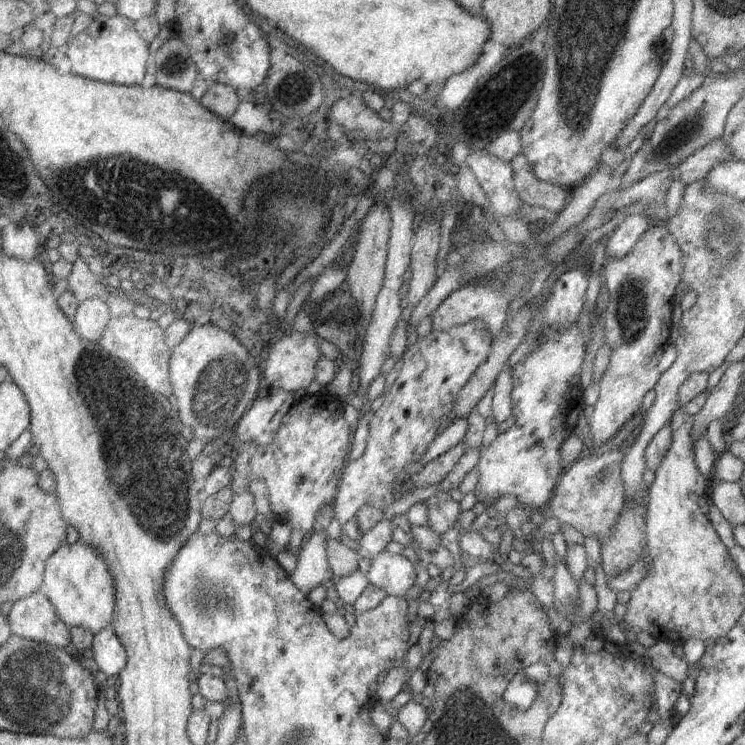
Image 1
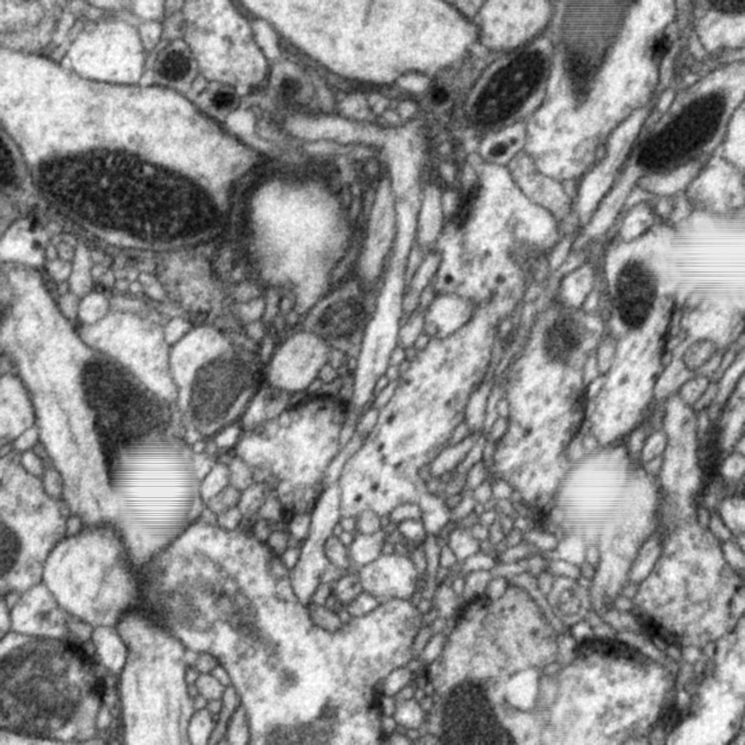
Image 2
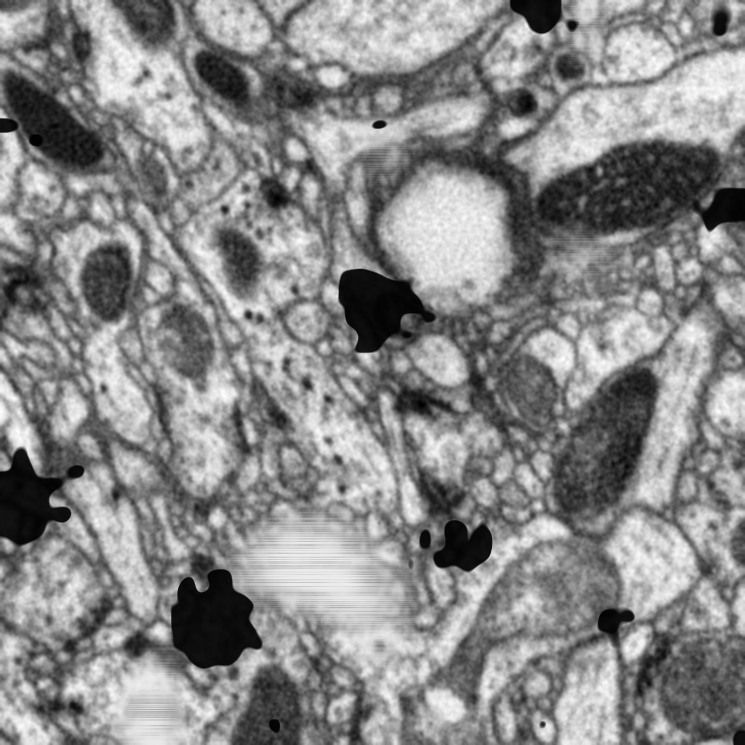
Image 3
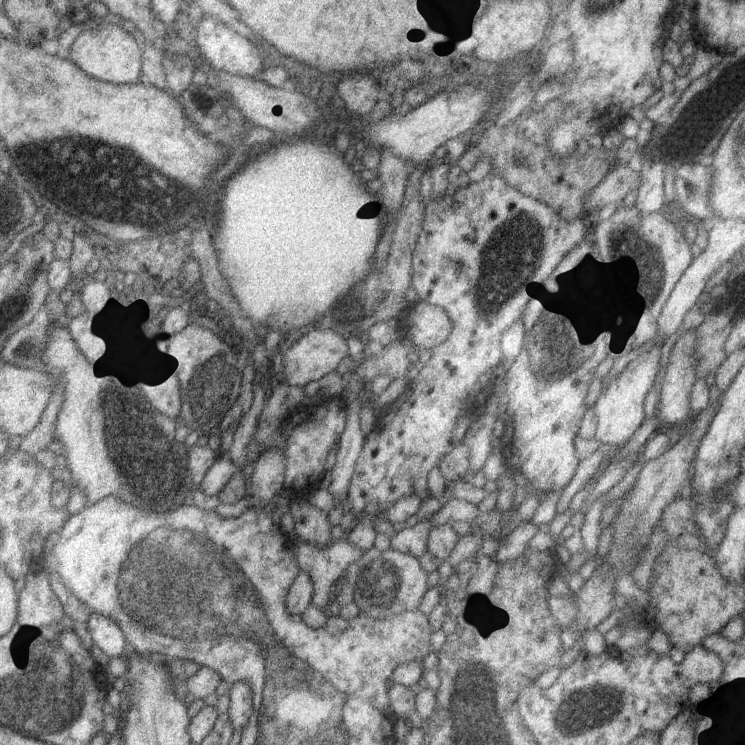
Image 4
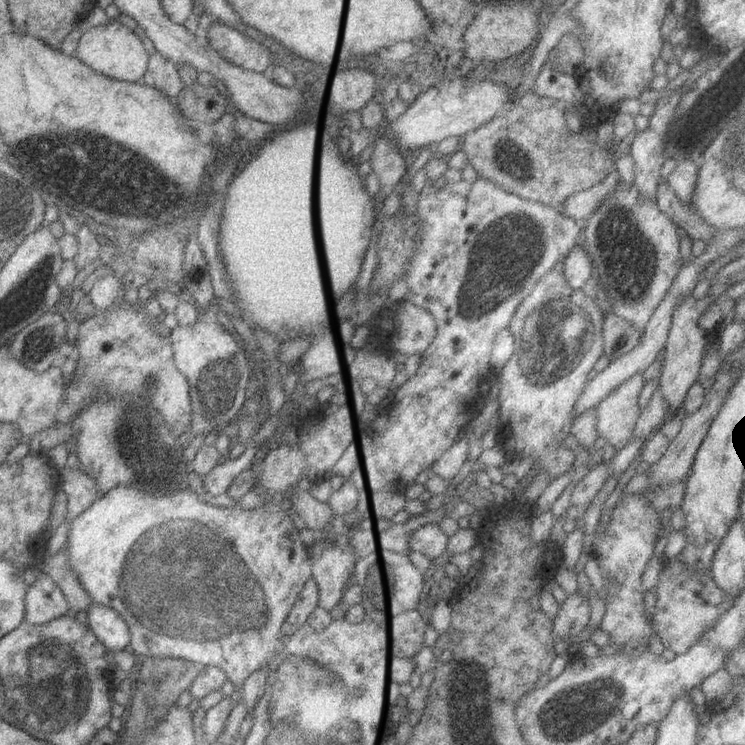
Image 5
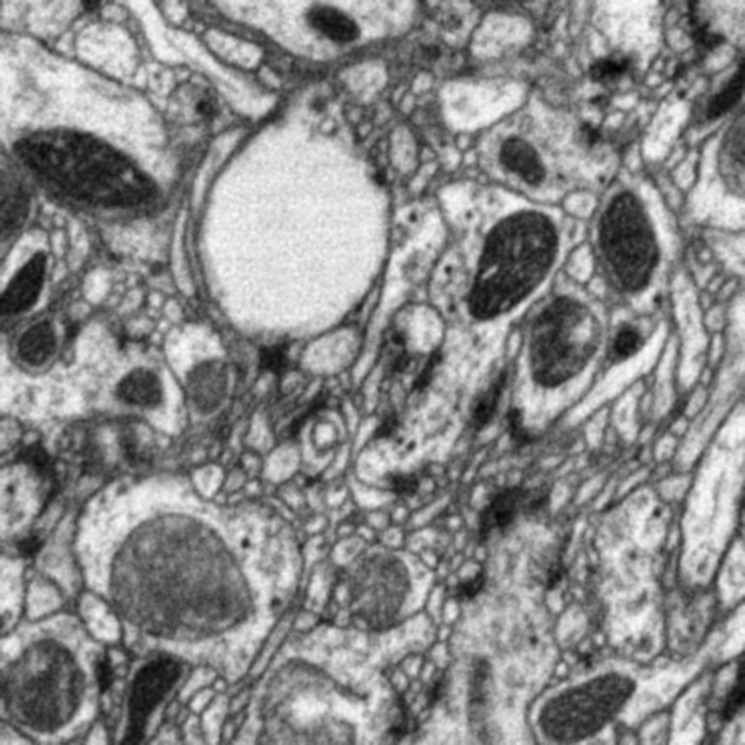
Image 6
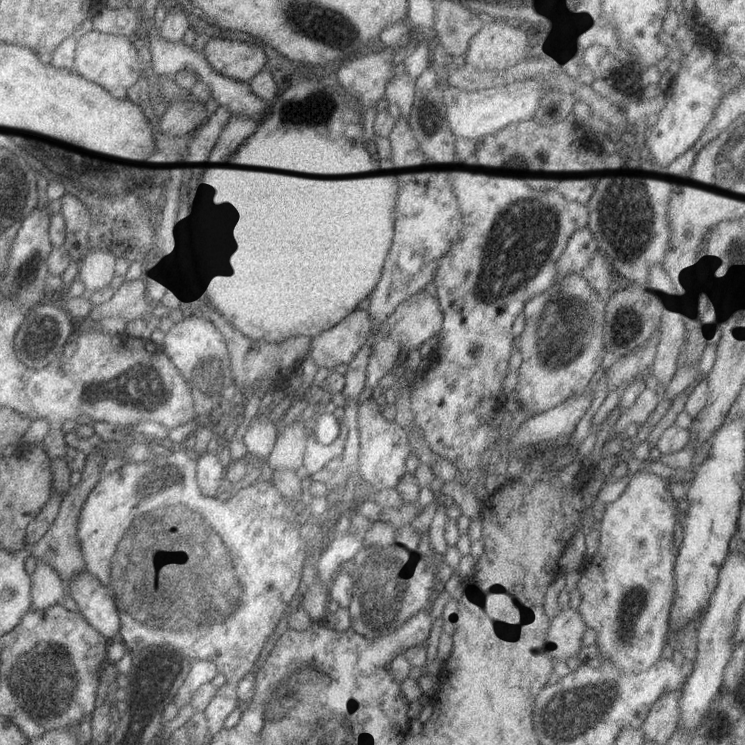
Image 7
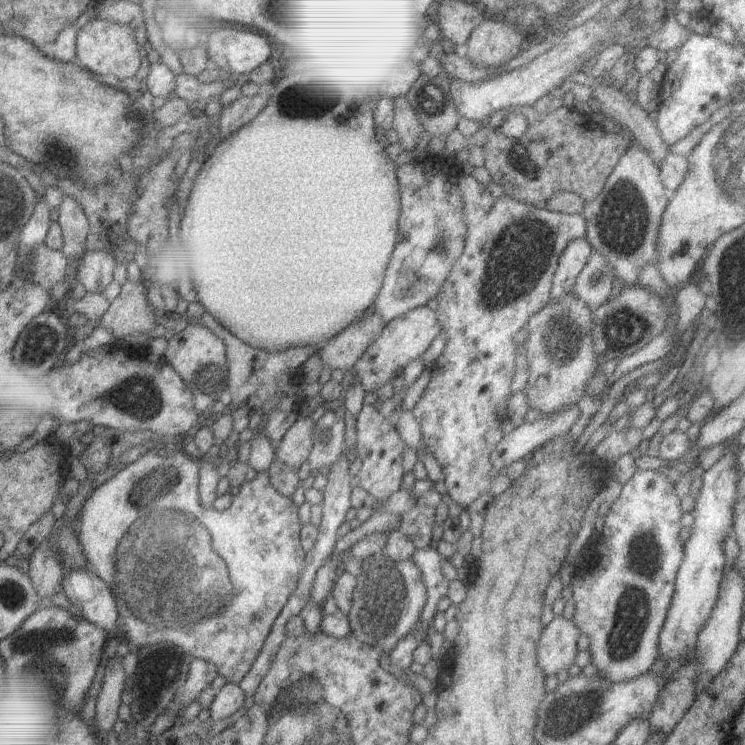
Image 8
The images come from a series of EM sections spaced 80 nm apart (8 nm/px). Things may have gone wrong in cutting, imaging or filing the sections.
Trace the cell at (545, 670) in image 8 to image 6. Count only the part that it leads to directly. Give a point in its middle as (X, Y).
(573, 624)

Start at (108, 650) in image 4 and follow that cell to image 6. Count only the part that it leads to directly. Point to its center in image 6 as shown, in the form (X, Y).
(96, 616)

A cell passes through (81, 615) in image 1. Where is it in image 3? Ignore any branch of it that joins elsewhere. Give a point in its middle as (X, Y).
(425, 742)

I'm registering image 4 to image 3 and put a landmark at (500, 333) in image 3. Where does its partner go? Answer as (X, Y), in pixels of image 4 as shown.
(244, 333)

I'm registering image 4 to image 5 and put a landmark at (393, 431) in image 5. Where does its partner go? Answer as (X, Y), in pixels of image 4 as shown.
(405, 430)

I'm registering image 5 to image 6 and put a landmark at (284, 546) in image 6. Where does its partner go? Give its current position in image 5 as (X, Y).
(293, 546)

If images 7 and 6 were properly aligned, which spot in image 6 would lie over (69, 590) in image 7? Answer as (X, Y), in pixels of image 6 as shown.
(69, 594)

